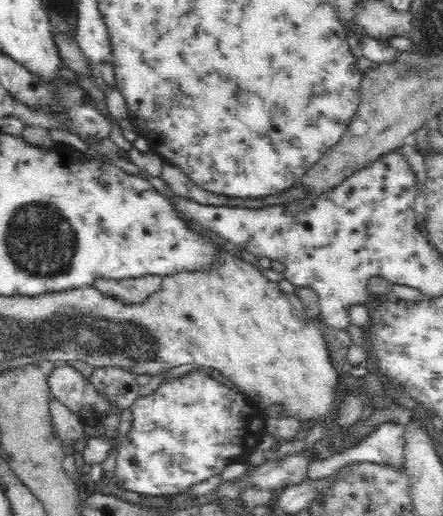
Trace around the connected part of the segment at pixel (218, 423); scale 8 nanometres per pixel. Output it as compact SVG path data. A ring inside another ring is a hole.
M199 368L164 381L151 395L139 396L131 408L134 420L131 429L118 441L113 472L121 491L149 497L185 493L193 485L220 474L230 462L244 461L260 443L266 427L259 404L243 396L238 387L229 388Z

